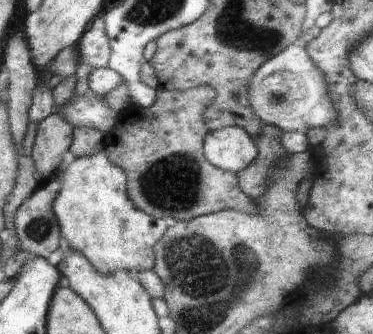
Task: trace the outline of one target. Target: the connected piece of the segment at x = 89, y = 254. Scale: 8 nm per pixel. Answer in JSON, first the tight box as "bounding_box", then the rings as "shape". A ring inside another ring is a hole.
{"bounding_box":[53,149,169,275],"shape":[[[103,149],[91,157],[72,161],[65,171],[58,174],[62,188],[56,197],[53,211],[61,228],[62,243],[66,243],[71,251],[79,252],[101,275],[111,275],[117,272],[132,272],[153,270],[155,265],[154,245],[169,229],[164,218],[154,218],[139,211],[128,198],[127,180],[125,174],[112,166]]]}

